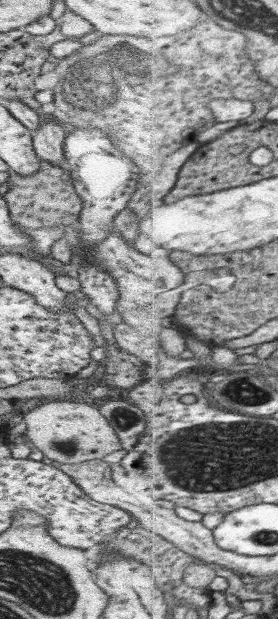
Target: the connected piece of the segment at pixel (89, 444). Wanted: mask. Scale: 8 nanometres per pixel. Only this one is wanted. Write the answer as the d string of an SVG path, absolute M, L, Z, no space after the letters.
M43 402L30 412L16 415L19 427L25 430L29 444L43 454L45 465L76 464L100 460L106 454L120 450L121 446L108 422L99 414L96 404L78 402Z

